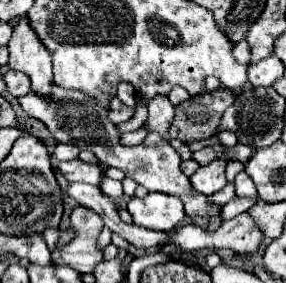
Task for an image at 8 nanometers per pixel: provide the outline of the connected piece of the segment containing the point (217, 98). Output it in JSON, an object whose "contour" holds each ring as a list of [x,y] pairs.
{"contour":[[[215,89],[211,93],[195,95],[175,109],[175,121],[171,123],[171,137],[181,141],[209,139],[219,127],[219,119],[227,107],[235,101],[233,91]]]}

